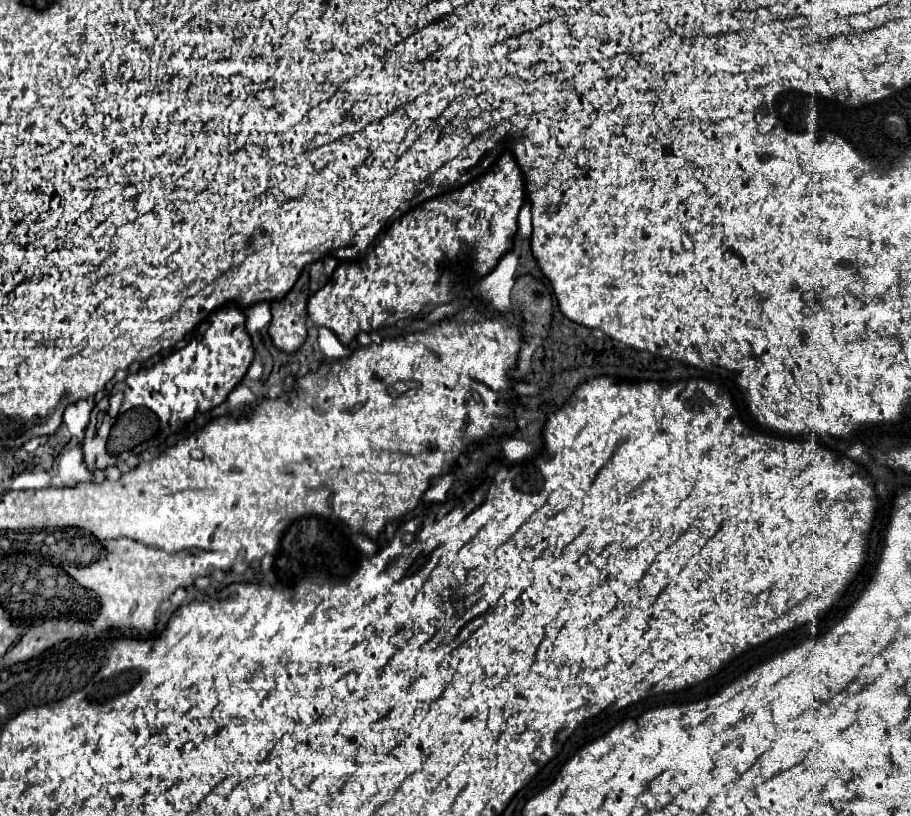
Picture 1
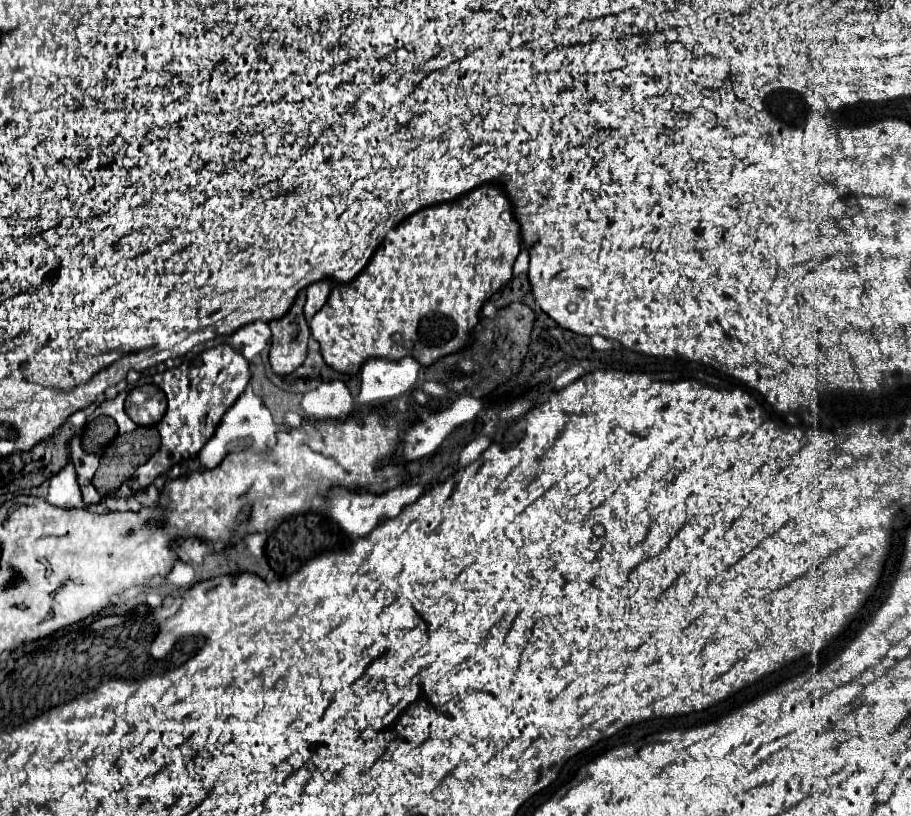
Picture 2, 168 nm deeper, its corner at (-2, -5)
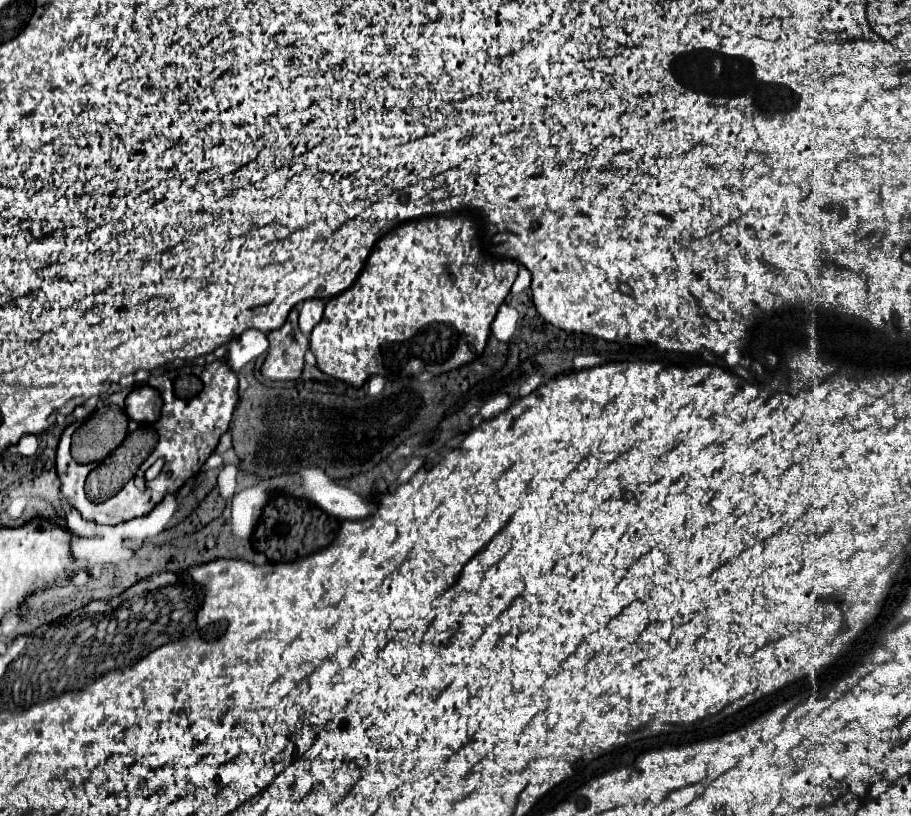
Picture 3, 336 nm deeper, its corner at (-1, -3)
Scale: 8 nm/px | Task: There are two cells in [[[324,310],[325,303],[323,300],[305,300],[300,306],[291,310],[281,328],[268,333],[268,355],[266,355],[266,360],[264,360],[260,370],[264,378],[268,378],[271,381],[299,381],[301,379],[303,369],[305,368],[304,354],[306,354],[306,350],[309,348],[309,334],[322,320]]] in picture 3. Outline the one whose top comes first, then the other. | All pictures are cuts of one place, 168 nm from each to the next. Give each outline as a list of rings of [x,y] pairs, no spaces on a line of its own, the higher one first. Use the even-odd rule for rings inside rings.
[[[320,299],[305,300],[299,306],[298,324],[300,331],[306,336],[311,334],[312,329],[317,326],[323,318],[325,303]]]
[[[299,306],[288,314],[284,325],[269,332],[268,355],[261,366],[264,378],[271,381],[299,381],[305,368],[306,350],[309,348],[309,336],[300,331]]]

